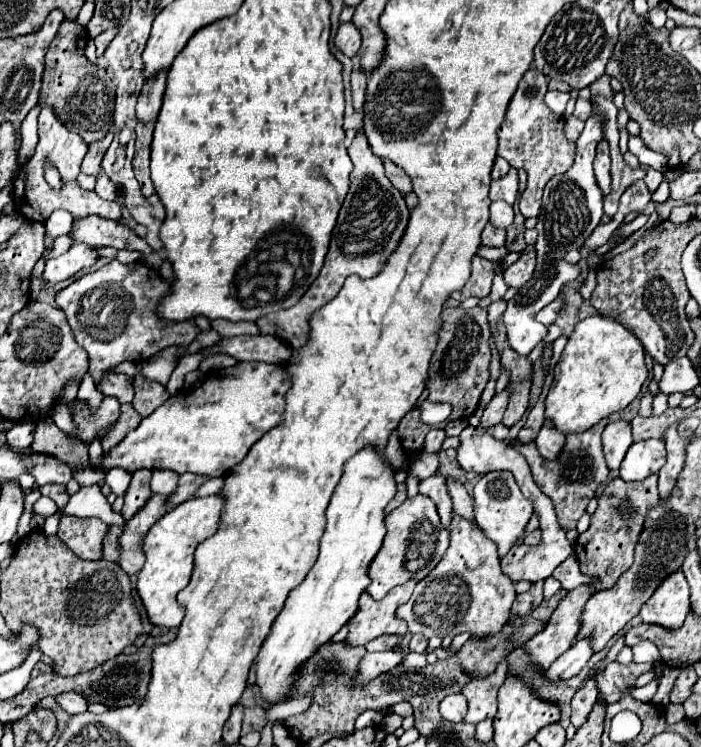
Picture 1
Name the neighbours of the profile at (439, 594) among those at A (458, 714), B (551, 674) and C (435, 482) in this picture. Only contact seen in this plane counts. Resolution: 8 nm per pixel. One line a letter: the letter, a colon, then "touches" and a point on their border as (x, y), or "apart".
A: apart
B: apart
C: touches (451, 520)

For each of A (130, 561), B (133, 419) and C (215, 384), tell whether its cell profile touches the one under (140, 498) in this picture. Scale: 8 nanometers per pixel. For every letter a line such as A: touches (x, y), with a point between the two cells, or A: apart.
A: touches (140, 509)
B: apart
C: touches (141, 468)

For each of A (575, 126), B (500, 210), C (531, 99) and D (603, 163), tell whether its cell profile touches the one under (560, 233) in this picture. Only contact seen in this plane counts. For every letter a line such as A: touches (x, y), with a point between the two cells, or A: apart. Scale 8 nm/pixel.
A: touches (581, 132)
B: apart
C: touches (556, 175)
D: touches (593, 169)

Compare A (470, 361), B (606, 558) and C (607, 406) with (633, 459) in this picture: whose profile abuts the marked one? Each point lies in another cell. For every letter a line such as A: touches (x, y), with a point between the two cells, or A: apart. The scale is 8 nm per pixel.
A: apart
B: touches (636, 480)
C: apart

